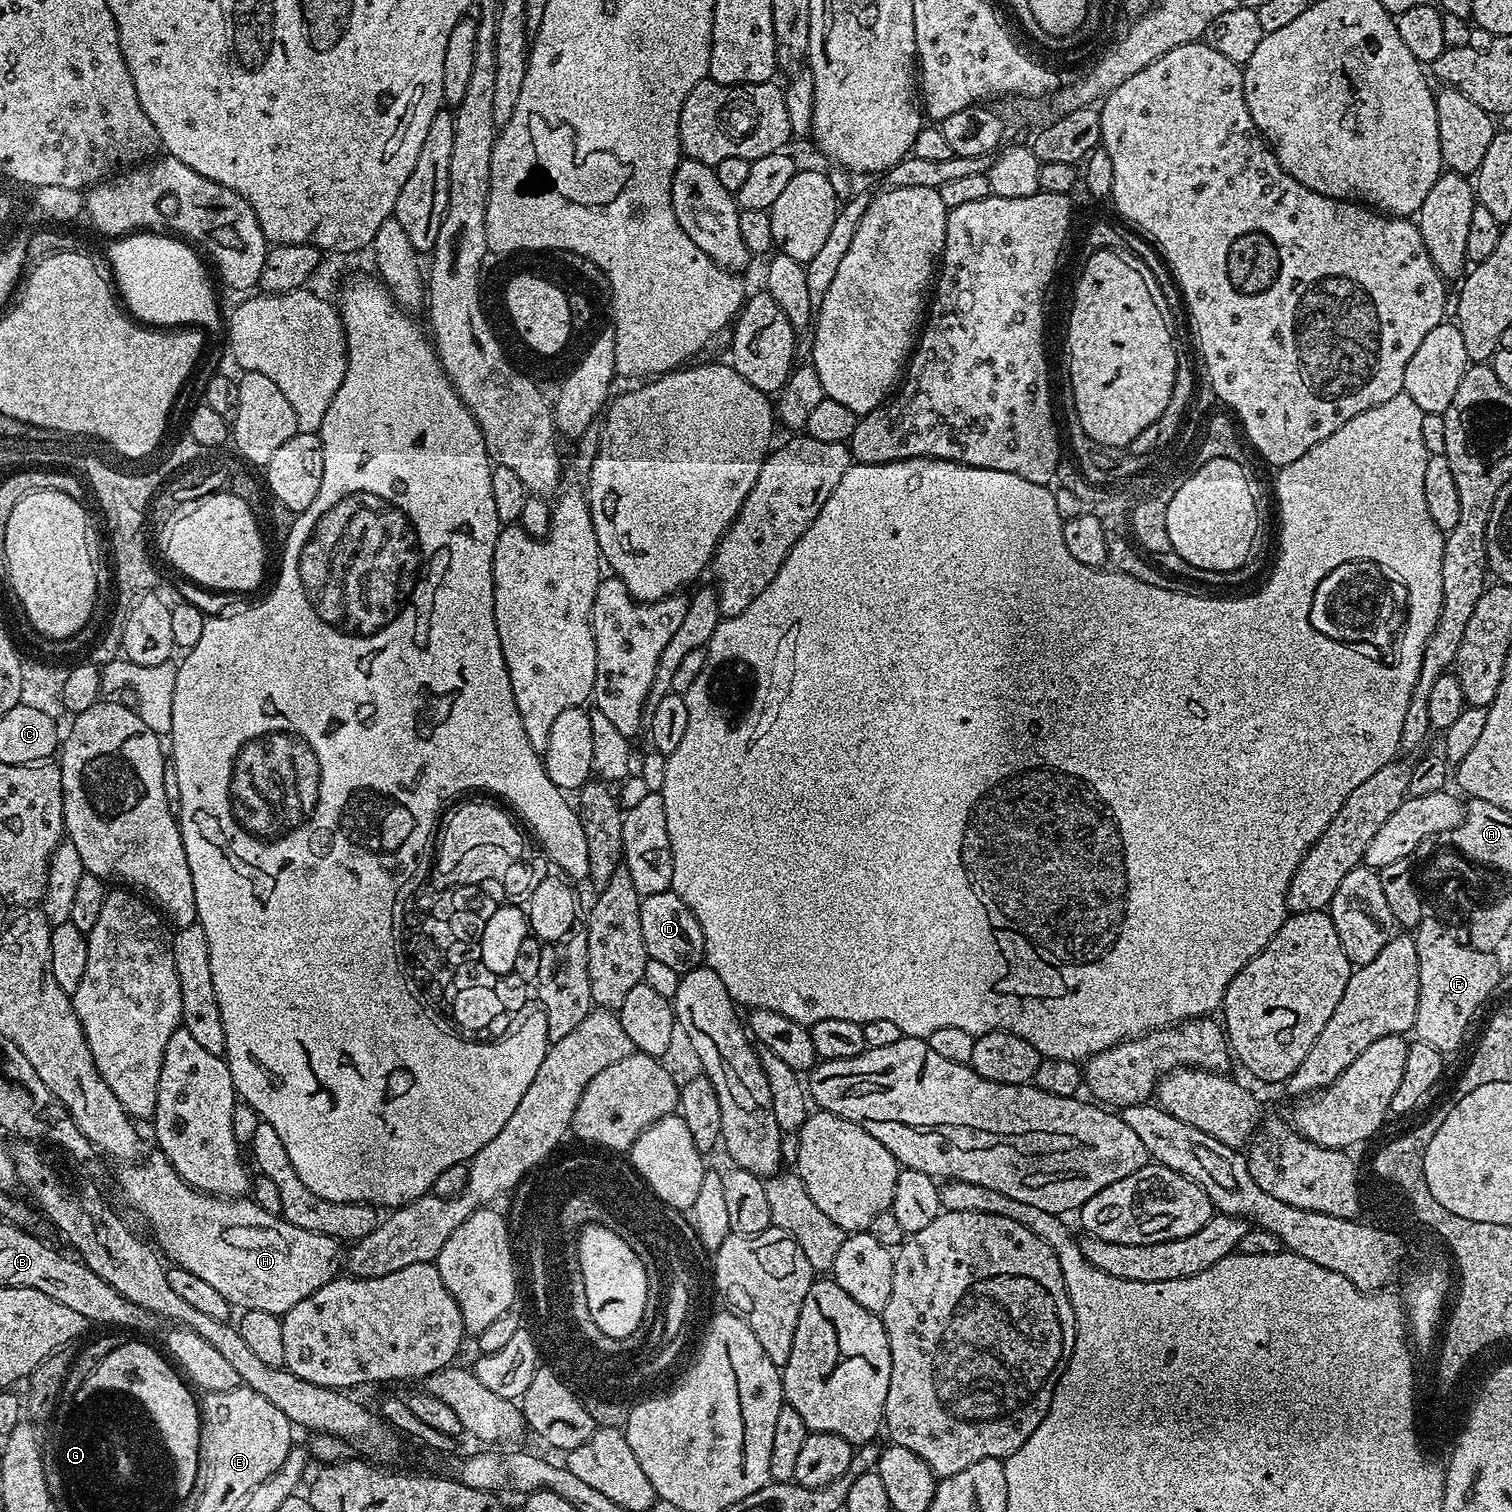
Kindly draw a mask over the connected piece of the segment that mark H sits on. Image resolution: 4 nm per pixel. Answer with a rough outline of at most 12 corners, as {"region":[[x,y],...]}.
{"region":[[165,1156],[120,1172],[159,1251],[233,1309],[283,1317],[342,1244]]}

